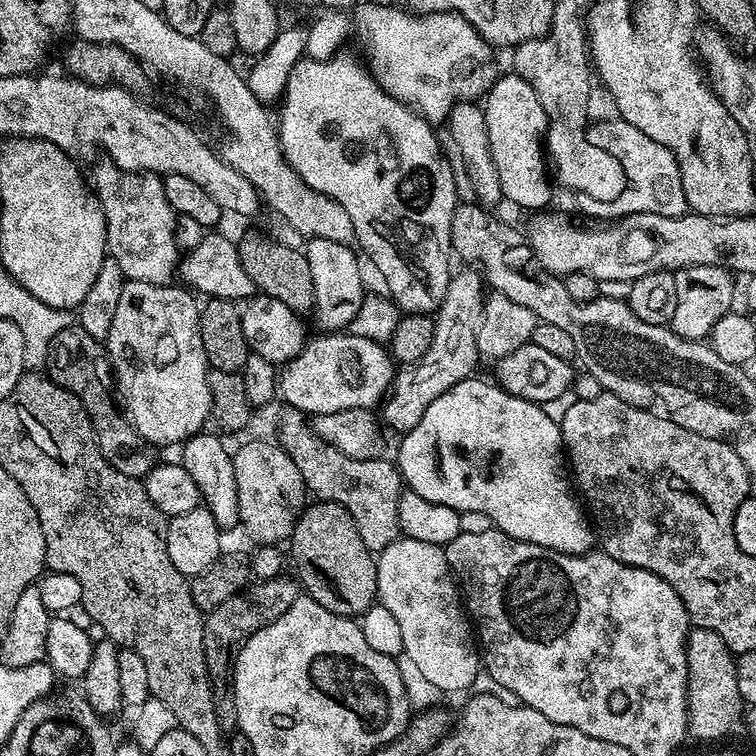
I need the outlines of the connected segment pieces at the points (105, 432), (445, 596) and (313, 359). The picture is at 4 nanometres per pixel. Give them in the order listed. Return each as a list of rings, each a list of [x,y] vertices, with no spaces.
[[[69,326],[62,330],[62,334],[58,334],[58,338],[54,338],[50,346],[46,375],[58,386],[70,390],[70,394],[74,394],[80,399],[82,406],[86,406],[86,414],[90,414],[96,441],[110,466],[114,466],[114,470],[122,470],[122,474],[130,478],[140,480],[156,465],[158,456],[152,453],[155,452],[153,445],[142,439],[131,420],[118,407],[118,400],[114,395],[114,376],[105,356],[106,348],[101,341],[90,338],[84,328]]]
[[[401,535],[376,556],[376,573],[378,602],[394,614],[402,629],[403,655],[410,657],[442,694],[467,693],[481,675],[482,656],[443,547]]]
[[[320,334],[317,340],[309,339],[293,360],[283,365],[278,376],[278,392],[284,396],[284,404],[315,418],[322,414],[334,414],[338,410],[376,407],[387,397],[394,379],[394,361],[389,349],[379,340],[358,338],[351,334]]]

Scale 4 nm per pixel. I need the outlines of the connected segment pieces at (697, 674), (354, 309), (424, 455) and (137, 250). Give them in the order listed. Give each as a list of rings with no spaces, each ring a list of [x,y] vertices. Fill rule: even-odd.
[[[693,627],[688,634],[689,733],[700,740],[720,740],[739,720],[741,723],[745,708],[742,694],[738,694],[736,656],[714,630]]]
[[[314,237],[307,241],[306,255],[310,262],[310,274],[314,274],[314,317],[321,324],[324,330],[344,330],[354,322],[354,318],[358,314],[358,310],[362,306],[366,295],[364,289],[364,276],[360,273],[361,257],[351,251],[353,250],[347,244],[339,244],[338,242],[327,240],[326,238]]]
[[[469,378],[458,382],[458,386],[450,386],[450,390],[446,390],[446,394],[434,398],[434,402],[430,402],[430,406],[426,406],[426,414],[422,414],[422,422],[418,422],[418,426],[414,426],[411,432],[403,433],[401,440],[404,441],[400,444],[400,460],[398,459],[403,483],[411,491],[416,492],[422,498],[426,498],[427,502],[452,507],[454,511],[459,513],[477,512],[478,514],[486,514],[500,531],[510,534],[522,542],[530,542],[534,546],[546,546],[555,552],[574,554],[575,556],[583,556],[585,552],[593,551],[594,528],[582,507],[581,501],[578,499],[577,493],[574,491],[573,485],[570,483],[570,476],[566,471],[564,439],[560,433],[559,423],[551,419],[541,405],[510,394],[505,388],[501,388],[499,383],[491,382],[492,384],[487,384],[484,380],[476,379]]]
[[[103,163],[96,168],[94,191],[108,223],[107,255],[122,266],[125,280],[172,284],[182,259],[182,248],[176,245],[178,217],[170,202],[166,202],[163,179],[151,172],[124,172],[117,164]]]

